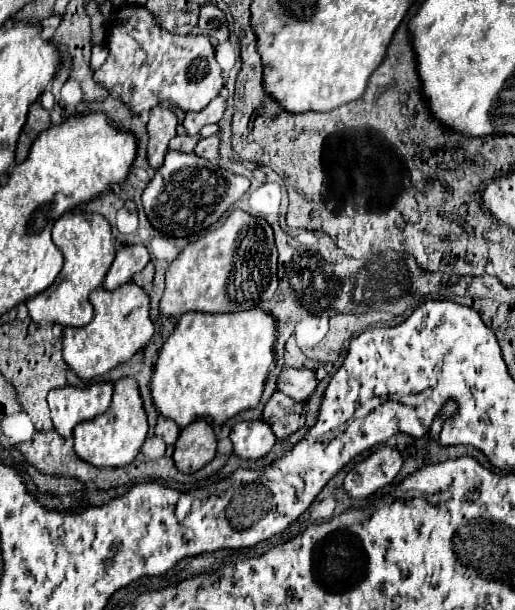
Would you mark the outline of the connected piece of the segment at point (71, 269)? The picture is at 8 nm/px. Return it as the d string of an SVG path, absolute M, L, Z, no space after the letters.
M69 212L55 222L53 242L63 252L65 266L53 286L49 286L45 292L25 302L29 316L37 324L47 322L47 324L61 324L61 326L77 326L77 328L85 326L93 318L93 306L89 302L89 292L103 284L103 278L109 272L113 258L115 258L111 226L99 214L85 216L79 212Z

